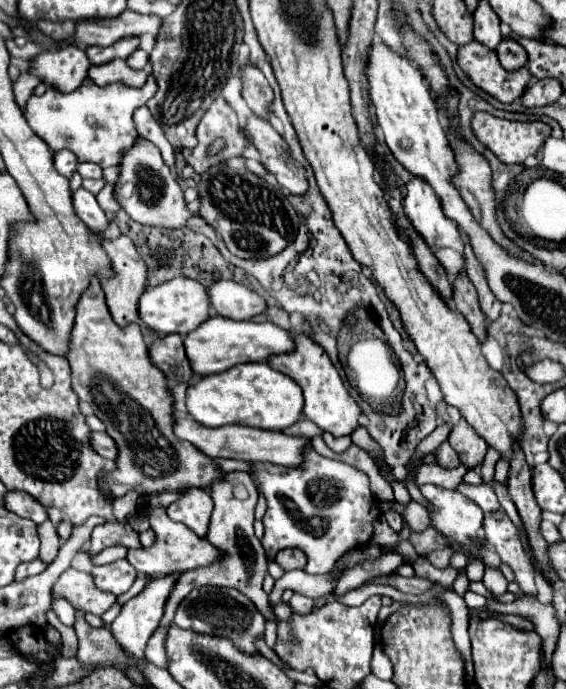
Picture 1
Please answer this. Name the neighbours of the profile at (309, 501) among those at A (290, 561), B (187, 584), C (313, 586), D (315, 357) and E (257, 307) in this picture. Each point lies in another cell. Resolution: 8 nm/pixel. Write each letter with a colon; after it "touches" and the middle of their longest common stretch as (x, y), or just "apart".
A: touches (293, 547)
B: touches (264, 550)
C: touches (315, 574)
D: apart
E: apart

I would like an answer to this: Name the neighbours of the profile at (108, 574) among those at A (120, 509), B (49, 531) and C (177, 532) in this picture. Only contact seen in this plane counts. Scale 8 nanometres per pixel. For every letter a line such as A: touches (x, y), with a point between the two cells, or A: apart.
A: apart
B: apart
C: touches (133, 566)

